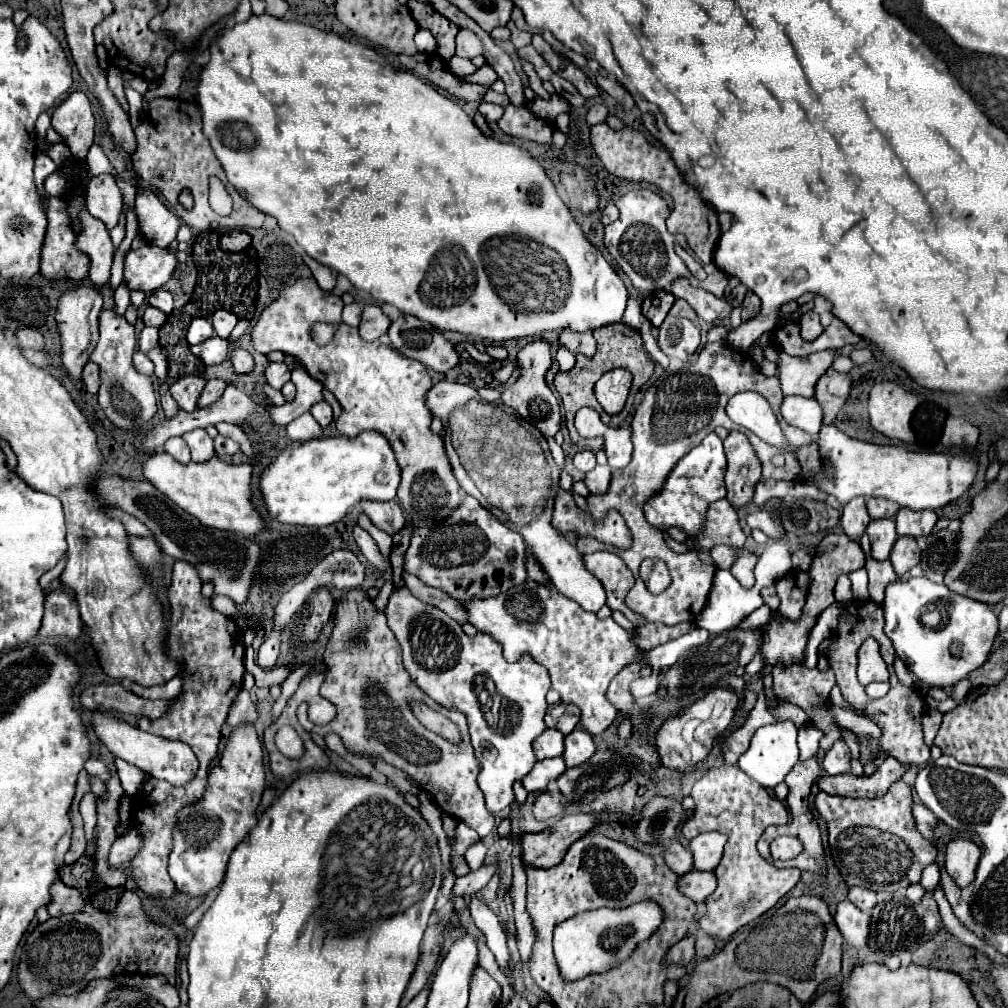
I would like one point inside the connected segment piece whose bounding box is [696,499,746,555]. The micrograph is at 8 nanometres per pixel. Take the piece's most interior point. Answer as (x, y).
(721, 527)

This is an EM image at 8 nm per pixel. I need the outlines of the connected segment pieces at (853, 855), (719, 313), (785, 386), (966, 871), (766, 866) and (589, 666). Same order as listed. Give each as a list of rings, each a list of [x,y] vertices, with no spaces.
[[[902,779],[892,783],[884,797],[852,799],[820,791],[814,803],[816,811],[828,823],[832,857],[850,887],[860,885],[872,891],[896,891],[918,883],[924,867],[936,861],[938,849],[916,829],[912,817],[912,789]]]
[[[676,279],[676,285],[672,285],[670,291],[676,299],[688,301],[698,317],[708,325],[724,323],[732,311],[732,307],[724,299],[718,299],[700,287],[692,287],[688,279]]]
[[[780,349],[778,353],[778,379],[784,395],[812,395],[812,387],[816,379],[824,375],[824,371],[834,361],[834,351],[810,353],[804,357],[788,355]]]
[[[954,837],[946,847],[946,873],[954,883],[964,889],[976,877],[976,867],[980,861],[982,849],[968,837]]]
[[[738,765],[710,769],[700,781],[694,783],[692,797],[696,801],[696,811],[688,821],[684,821],[682,835],[686,839],[692,839],[704,831],[720,831],[728,835],[724,857],[714,869],[718,887],[704,901],[706,911],[698,917],[698,925],[704,933],[726,941],[740,927],[772,909],[800,879],[800,869],[778,869],[762,859],[756,849],[756,841],[768,825],[788,823],[788,809],[784,801],[776,799],[770,789],[750,779]]]
[[[532,579],[508,589],[504,595],[472,599],[472,603],[464,603],[464,607],[468,607],[468,623],[502,643],[504,657],[510,663],[526,653],[548,669],[552,689],[560,693],[564,703],[574,703],[580,709],[584,731],[600,735],[616,721],[618,709],[606,699],[606,689],[626,665],[640,657],[642,651],[632,635],[612,617],[598,619],[596,613],[584,611],[578,603],[572,603],[550,585]]]

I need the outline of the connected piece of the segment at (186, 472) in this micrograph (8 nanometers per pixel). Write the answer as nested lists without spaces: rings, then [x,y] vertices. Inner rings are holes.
[[[156,453],[144,463],[146,479],[166,497],[170,497],[180,509],[194,515],[206,527],[238,533],[248,539],[256,537],[268,527],[268,521],[264,521],[252,505],[252,471],[254,469],[250,463],[234,465],[222,461],[220,457],[214,457],[202,465],[194,461],[184,465],[168,453]]]

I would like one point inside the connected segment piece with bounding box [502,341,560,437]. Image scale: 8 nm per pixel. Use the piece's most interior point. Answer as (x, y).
(530, 396)

